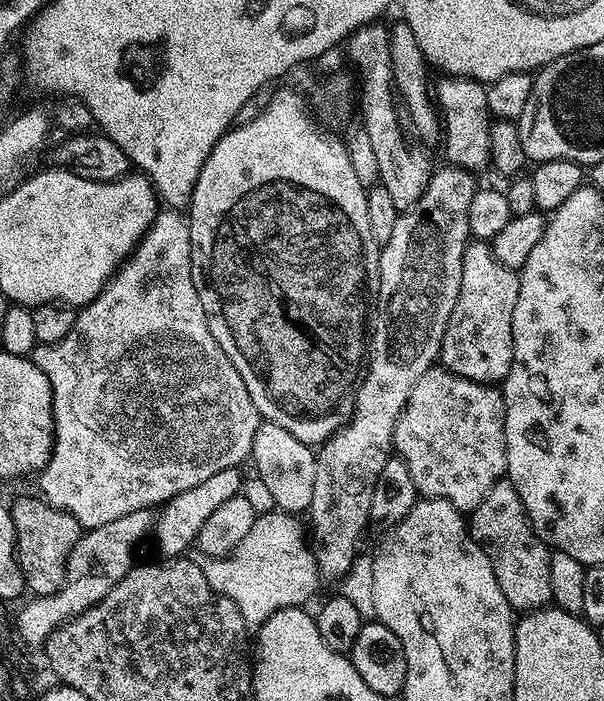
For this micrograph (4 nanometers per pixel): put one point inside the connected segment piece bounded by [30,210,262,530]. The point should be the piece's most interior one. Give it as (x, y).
(145, 404)

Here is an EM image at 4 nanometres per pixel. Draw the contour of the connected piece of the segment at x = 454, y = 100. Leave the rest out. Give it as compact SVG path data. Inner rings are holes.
M465 76L439 77L436 88L434 84L434 103L438 109L440 123L442 125L442 145L444 144L444 156L449 165L454 168L465 168L467 172L479 173L479 168L488 168L490 164L490 126L493 117L488 110L486 102L487 87L479 80L468 80Z

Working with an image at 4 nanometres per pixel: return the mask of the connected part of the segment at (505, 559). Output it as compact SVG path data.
M502 478L486 490L486 498L470 514L472 537L484 546L484 553L494 566L494 578L498 578L498 590L506 594L506 602L514 610L535 610L552 604L550 590L550 549L538 538L528 523L522 498L507 478Z

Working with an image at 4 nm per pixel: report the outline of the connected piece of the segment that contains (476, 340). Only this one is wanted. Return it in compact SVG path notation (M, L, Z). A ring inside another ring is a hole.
M470 242L464 248L462 282L454 310L448 319L446 334L440 343L439 363L453 376L479 384L499 385L508 377L514 358L514 302L518 300L519 275L502 266L484 242Z

